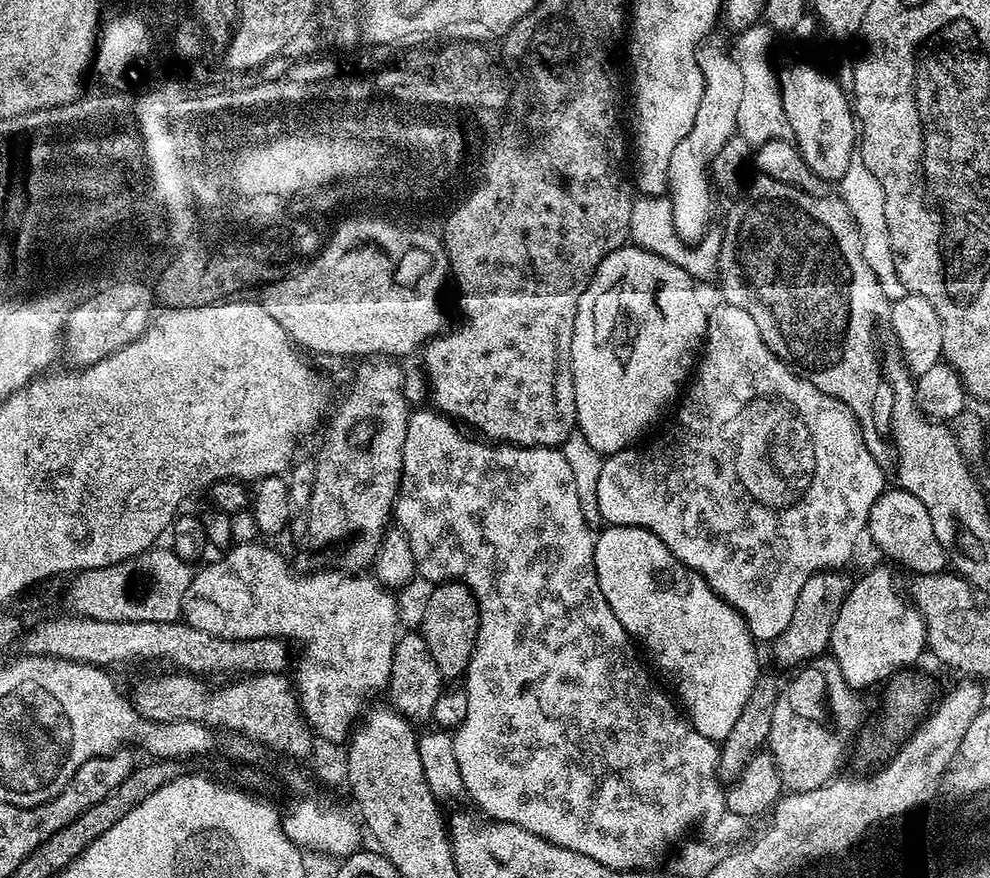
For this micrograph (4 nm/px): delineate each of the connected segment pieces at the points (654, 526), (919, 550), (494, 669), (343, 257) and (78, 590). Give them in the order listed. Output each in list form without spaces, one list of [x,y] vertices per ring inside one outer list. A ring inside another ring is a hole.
[[[719,302],[706,312],[706,335],[703,337],[704,357],[696,368],[696,381],[687,385],[680,409],[676,412],[676,425],[669,432],[664,432],[649,448],[629,446],[613,452],[601,463],[598,474],[598,494],[596,495],[596,512],[608,524],[636,523],[655,532],[660,541],[677,556],[682,563],[708,579],[708,584],[730,607],[740,613],[748,624],[748,633],[757,642],[772,642],[783,634],[790,622],[794,602],[798,592],[808,576],[824,570],[827,564],[844,564],[848,560],[848,547],[852,544],[852,531],[856,528],[856,507],[865,505],[868,494],[873,490],[876,478],[881,477],[879,466],[872,460],[870,450],[866,450],[864,441],[858,435],[840,436],[840,412],[836,406],[819,408],[808,404],[810,385],[803,375],[797,374],[784,361],[772,353],[762,342],[754,320],[746,310],[727,302]],[[672,472],[692,472],[692,489],[689,492],[675,492],[676,476]]]
[[[891,486],[876,501],[867,505],[868,532],[872,540],[888,556],[901,560],[904,564],[913,564],[924,572],[942,572],[949,567],[949,553],[934,536],[934,526],[930,522],[930,513],[926,506],[904,488]]]
[[[428,408],[421,412],[413,411],[408,418],[394,520],[409,536],[419,575],[462,578],[463,583],[476,593],[480,607],[480,629],[466,673],[469,709],[465,720],[454,732],[454,748],[461,767],[463,789],[472,795],[473,802],[481,808],[479,811],[485,817],[503,820],[505,824],[517,824],[546,837],[553,844],[575,852],[586,852],[597,858],[603,857],[603,852],[617,852],[624,859],[621,861],[628,862],[631,856],[652,856],[670,847],[672,843],[675,845],[691,824],[692,827],[699,825],[704,814],[716,809],[725,811],[726,796],[722,788],[720,792],[720,784],[716,781],[718,748],[709,737],[703,736],[694,727],[692,721],[674,703],[673,697],[668,697],[659,688],[659,675],[650,674],[644,669],[637,645],[622,622],[618,622],[614,610],[610,610],[610,602],[606,602],[606,594],[602,594],[598,586],[598,574],[594,566],[594,532],[588,529],[584,521],[587,520],[586,513],[582,510],[578,490],[574,486],[570,462],[566,462],[559,447],[541,448],[509,442],[485,442],[483,439],[471,440],[451,424],[452,420],[447,415]]]
[[[341,219],[336,233],[315,253],[309,260],[302,263],[292,271],[286,279],[280,278],[274,283],[266,294],[271,304],[272,313],[284,329],[287,330],[293,341],[303,349],[314,352],[325,352],[328,356],[360,356],[356,358],[401,358],[407,352],[412,352],[421,347],[426,341],[437,335],[445,327],[444,308],[440,305],[440,291],[444,288],[444,276],[449,275],[448,256],[444,252],[441,237],[434,233],[428,226],[419,226],[415,231],[405,231],[400,228],[389,227],[388,224],[372,223],[372,221],[359,220],[351,223],[347,219]]]
[[[151,549],[144,558],[154,584],[142,592],[134,588],[131,565],[123,562],[110,567],[88,568],[77,573],[66,594],[71,613],[98,621],[162,621],[175,623],[183,613],[184,602],[192,585],[193,567],[179,558],[173,549]]]

